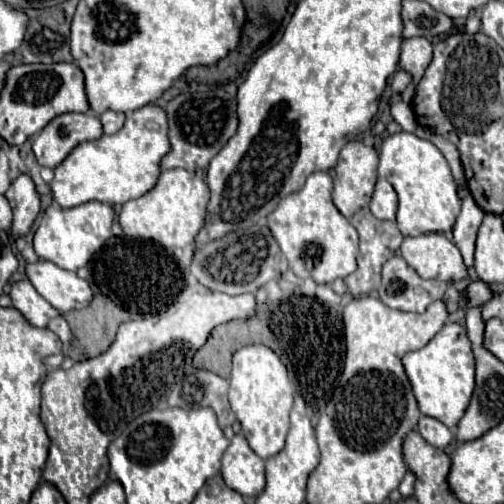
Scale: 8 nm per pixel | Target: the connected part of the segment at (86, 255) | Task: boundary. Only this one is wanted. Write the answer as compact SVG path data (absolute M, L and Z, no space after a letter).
M86 202L74 208L60 208L52 204L46 208L42 216L42 224L34 234L34 252L40 260L52 262L64 270L76 272L78 268L86 266L96 250L110 238L110 226L114 222L114 210L102 202Z

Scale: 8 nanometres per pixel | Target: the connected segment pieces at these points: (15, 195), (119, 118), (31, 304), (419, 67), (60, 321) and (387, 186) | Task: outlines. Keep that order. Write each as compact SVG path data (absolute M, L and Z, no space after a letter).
M22 174L10 184L10 188L8 188L8 192L4 196L10 202L12 214L14 214L10 234L14 238L26 236L30 226L34 224L38 212L40 212L40 198L36 194L34 182L28 176Z
M108 110L108 112L100 114L100 122L102 122L104 134L114 134L114 132L118 132L118 130L122 128L122 124L124 124L124 114L122 114L122 112L112 112L112 110Z
M26 278L12 282L10 298L12 298L12 306L26 318L30 326L46 328L48 320L58 316L58 310L54 310Z
M408 38L402 42L400 50L400 68L412 74L412 84L402 92L402 100L410 102L416 90L416 84L424 76L424 70L428 68L432 60L432 44L426 38Z
M58 317L49 323L49 329L56 333L63 343L69 343L72 339L72 333L64 318Z
M378 178L376 190L374 190L372 202L370 202L372 214L380 220L394 220L396 204L398 204L398 200L396 200L396 192L394 192L392 184L384 178Z

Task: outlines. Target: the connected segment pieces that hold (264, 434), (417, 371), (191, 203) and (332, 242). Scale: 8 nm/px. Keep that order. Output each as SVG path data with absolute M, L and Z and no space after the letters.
M250 344L240 348L232 358L230 374L230 406L242 424L250 448L260 458L270 458L284 448L288 434L288 414L294 402L294 386L288 378L288 370L280 356L264 344Z
M446 322L444 328L424 348L408 352L402 362L418 400L420 412L438 418L450 430L456 428L474 392L474 354L472 344L466 336L466 328L456 322Z
M182 168L162 170L158 182L144 196L122 204L118 222L126 239L143 239L158 242L164 248L184 248L194 242L198 230L204 226L206 204L210 190L204 178L190 174Z
M314 172L302 190L280 200L276 210L268 216L280 250L288 258L290 270L300 278L312 278L318 284L332 284L336 278L346 278L356 270L358 234L348 218L332 202L332 178L326 172Z

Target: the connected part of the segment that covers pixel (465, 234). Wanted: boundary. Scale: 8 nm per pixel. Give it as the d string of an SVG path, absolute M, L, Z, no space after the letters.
M468 196L462 202L462 212L454 224L454 244L458 246L458 250L464 258L464 264L468 268L474 266L474 242L476 242L476 234L482 224L482 218L484 218L484 212Z

